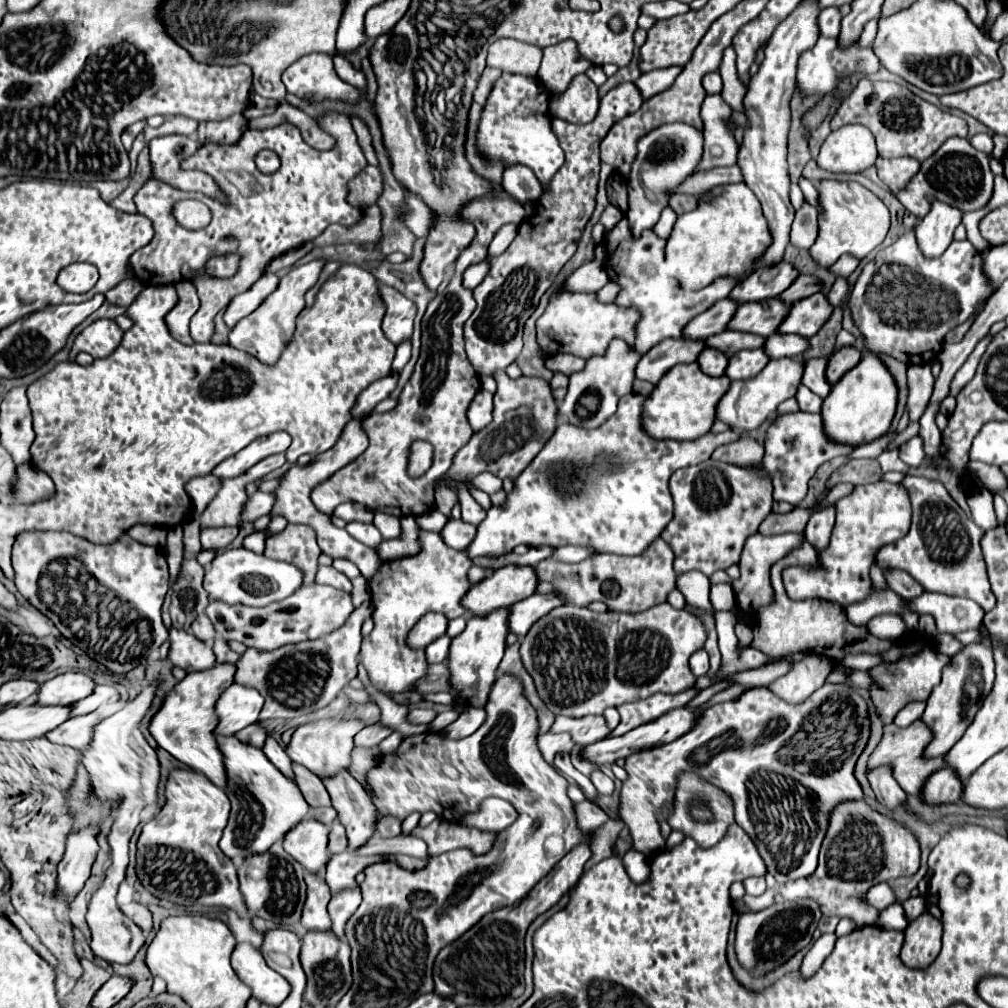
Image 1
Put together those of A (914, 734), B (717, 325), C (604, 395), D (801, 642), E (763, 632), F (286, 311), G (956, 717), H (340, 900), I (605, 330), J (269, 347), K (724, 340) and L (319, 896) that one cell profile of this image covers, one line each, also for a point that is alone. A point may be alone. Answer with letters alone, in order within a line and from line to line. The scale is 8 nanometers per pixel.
A
B
C
D E
F J
G
H
I
K
L

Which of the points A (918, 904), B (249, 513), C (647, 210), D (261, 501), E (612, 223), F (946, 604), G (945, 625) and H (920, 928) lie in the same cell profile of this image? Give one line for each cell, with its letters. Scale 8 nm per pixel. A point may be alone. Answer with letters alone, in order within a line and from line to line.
A
B D
C
E
F G
H

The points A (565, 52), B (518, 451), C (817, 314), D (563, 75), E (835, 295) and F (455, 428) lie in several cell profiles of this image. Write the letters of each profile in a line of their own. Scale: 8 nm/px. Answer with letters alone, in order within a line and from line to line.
A D
B
C
E
F

